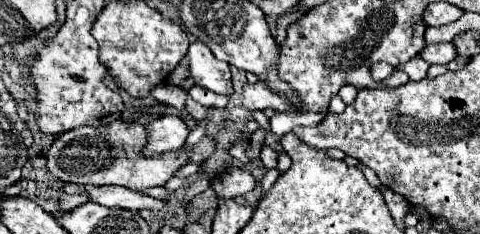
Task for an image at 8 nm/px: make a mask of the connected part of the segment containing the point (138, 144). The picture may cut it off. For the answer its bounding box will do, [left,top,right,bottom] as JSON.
[48,120,194,190]

